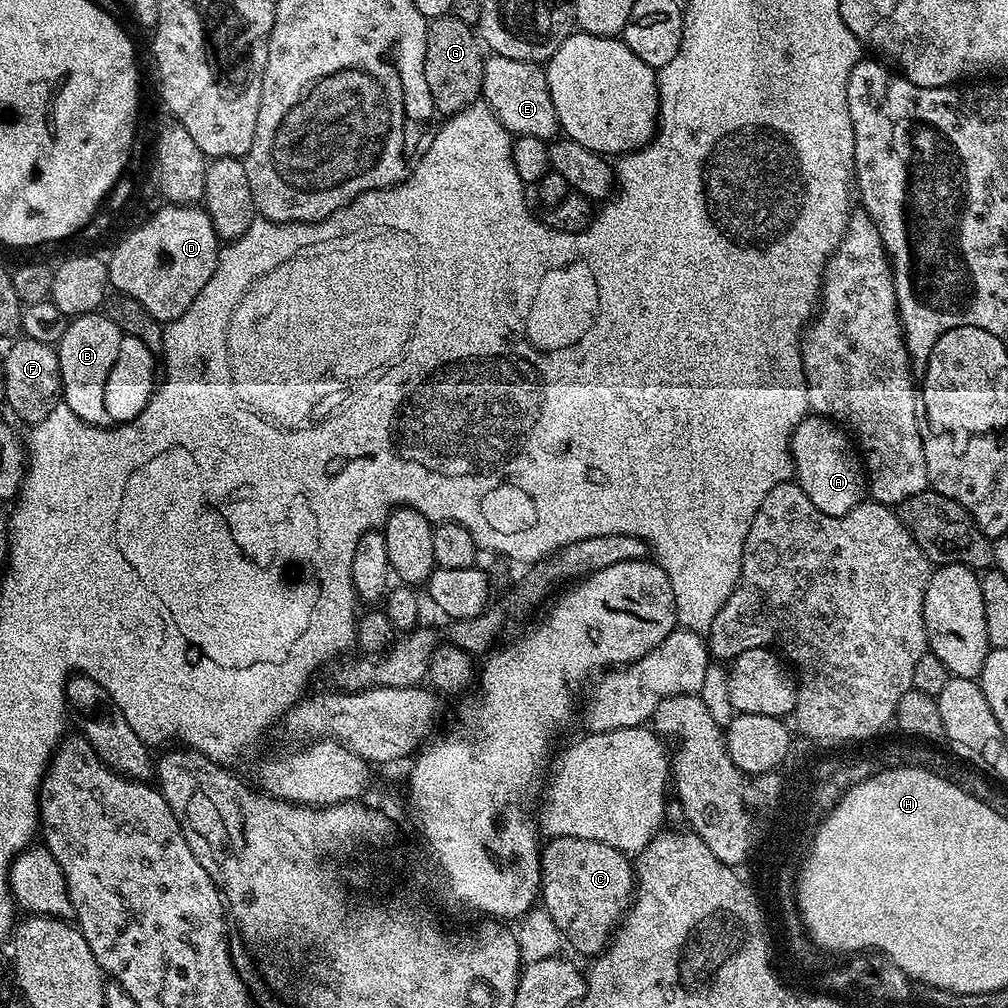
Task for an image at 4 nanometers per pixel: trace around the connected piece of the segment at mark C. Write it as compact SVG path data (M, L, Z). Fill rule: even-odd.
M558 836L549 839L543 845L540 854L540 895L543 911L554 918L554 926L558 926L561 937L576 952L587 958L600 955L612 939L624 913L628 911L636 890L636 873L634 864L625 853L614 846L606 846L606 842L594 842L586 838L570 838Z

